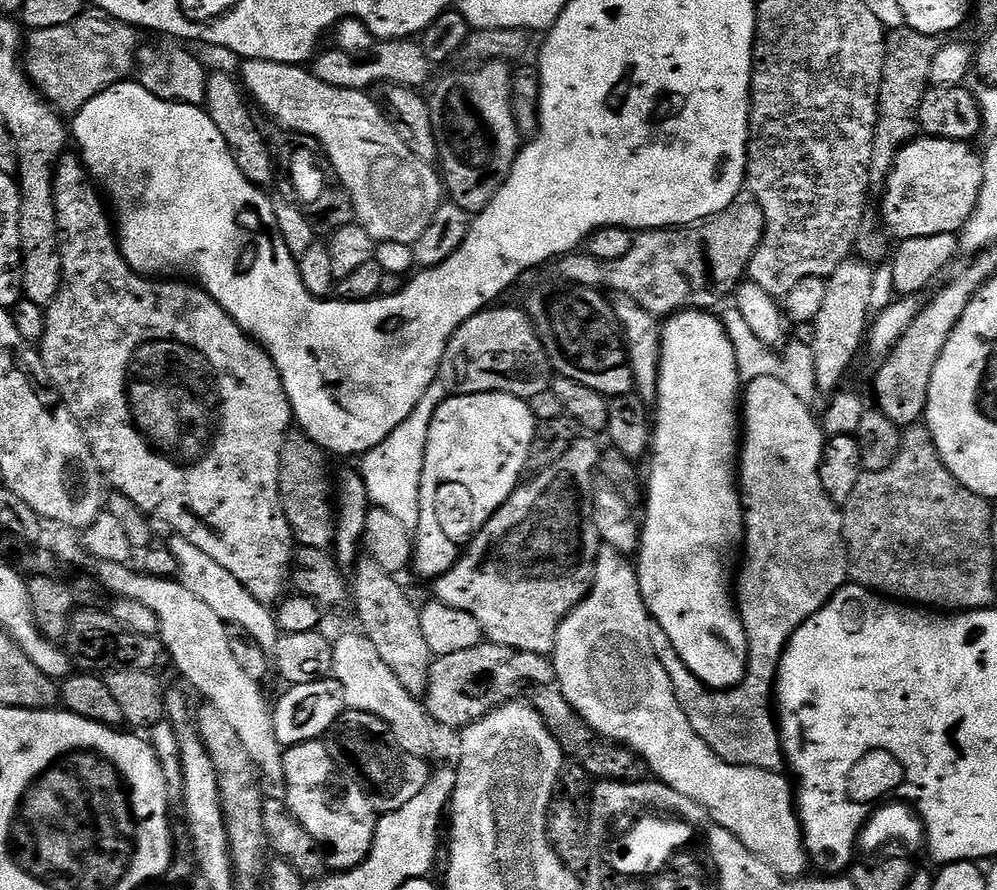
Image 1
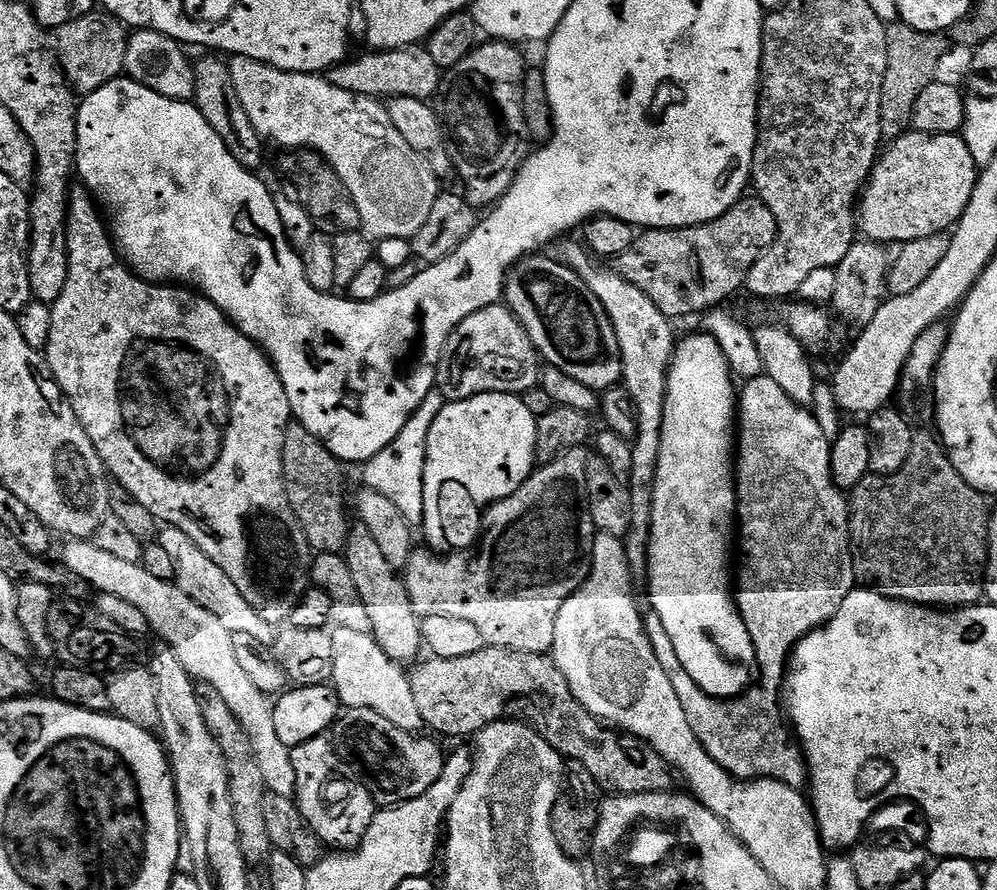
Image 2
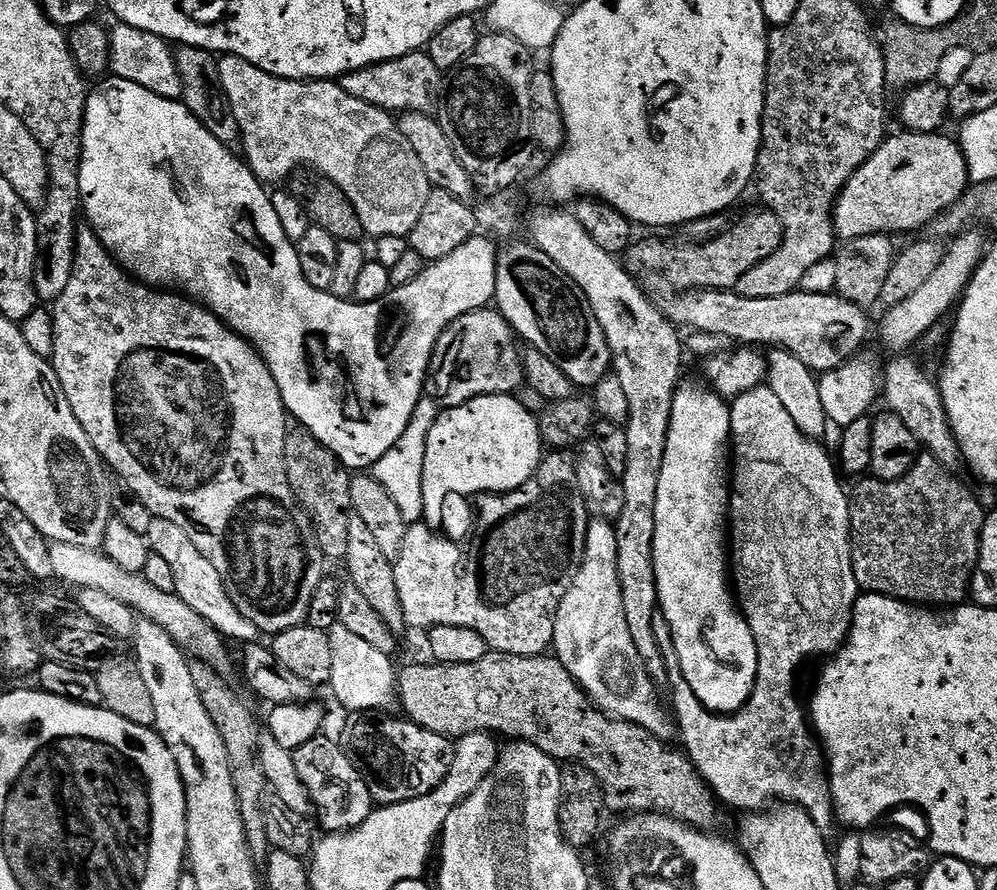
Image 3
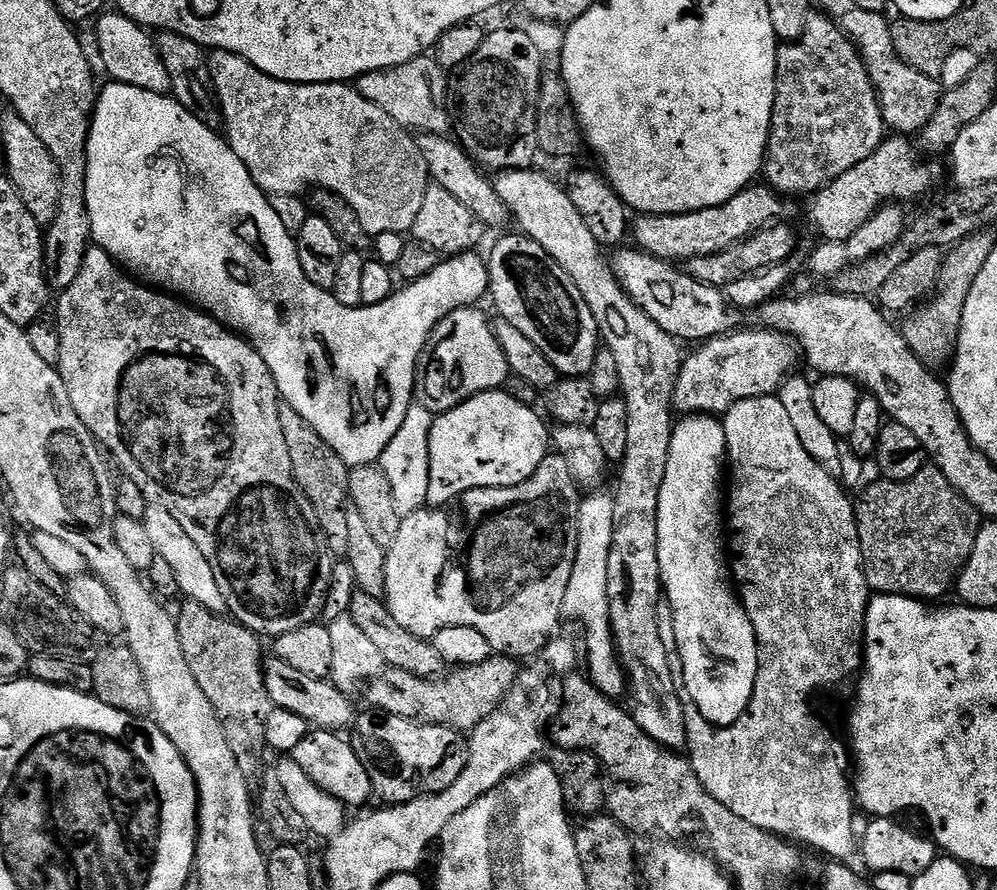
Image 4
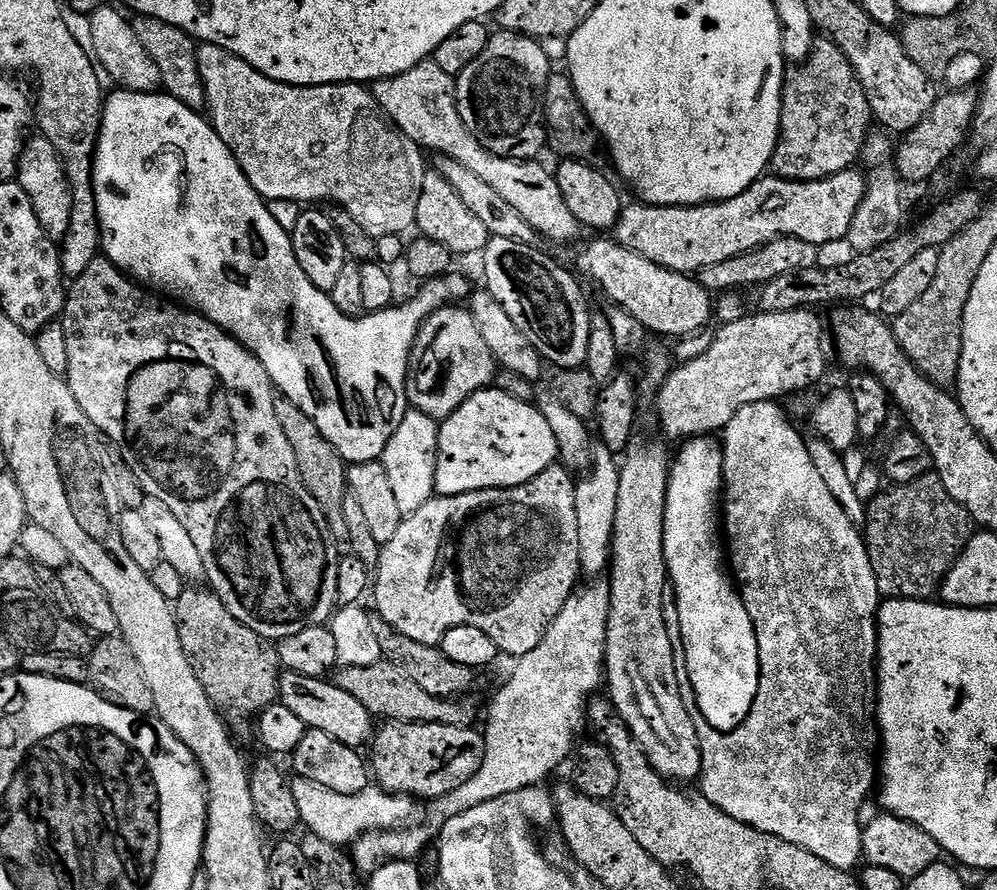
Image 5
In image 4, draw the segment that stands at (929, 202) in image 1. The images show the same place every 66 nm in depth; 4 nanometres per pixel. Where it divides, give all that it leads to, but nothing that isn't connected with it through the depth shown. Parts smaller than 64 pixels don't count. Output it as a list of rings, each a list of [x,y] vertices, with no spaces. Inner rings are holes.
[[[899,134],[885,139],[884,143],[878,146],[878,150],[874,150],[874,154],[870,154],[870,158],[866,158],[866,162],[858,162],[858,166],[854,166],[854,170],[846,170],[846,174],[834,178],[834,182],[830,182],[822,191],[811,197],[810,203],[812,205],[808,208],[808,216],[812,219],[813,226],[821,232],[821,237],[824,240],[843,240],[846,242],[854,234],[854,230],[858,230],[858,226],[862,226],[862,222],[870,219],[885,204],[905,202],[904,200],[920,200],[935,186],[935,166],[920,164],[921,153],[917,151],[914,144],[914,149],[912,149],[911,143],[913,144],[911,139]]]

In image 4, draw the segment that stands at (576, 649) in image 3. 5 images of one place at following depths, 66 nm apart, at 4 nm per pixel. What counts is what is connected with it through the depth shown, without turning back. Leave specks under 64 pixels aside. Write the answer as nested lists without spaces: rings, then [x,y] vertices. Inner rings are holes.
[[[596,490],[591,494],[585,495],[580,502],[580,509],[578,510],[578,554],[574,558],[574,574],[570,574],[570,586],[566,586],[566,602],[564,603],[564,616],[567,619],[577,620],[578,623],[584,627],[584,644],[582,640],[582,648],[588,651],[588,669],[586,675],[591,680],[598,690],[602,690],[602,694],[611,696],[613,698],[620,698],[623,692],[626,692],[626,673],[624,665],[620,663],[620,658],[616,654],[616,639],[612,636],[612,623],[610,622],[610,602],[608,601],[608,571],[610,570],[610,546],[614,538],[614,506],[616,505],[615,499],[611,495],[608,496],[604,490]]]

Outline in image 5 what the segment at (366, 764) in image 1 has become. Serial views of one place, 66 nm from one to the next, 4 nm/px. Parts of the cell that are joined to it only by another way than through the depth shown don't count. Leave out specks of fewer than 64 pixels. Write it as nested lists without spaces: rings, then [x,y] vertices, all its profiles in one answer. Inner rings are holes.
[[[381,723],[370,741],[371,775],[379,787],[394,796],[435,802],[478,774],[478,766],[482,766],[484,757],[484,738],[474,729],[472,726],[459,728],[445,724]]]

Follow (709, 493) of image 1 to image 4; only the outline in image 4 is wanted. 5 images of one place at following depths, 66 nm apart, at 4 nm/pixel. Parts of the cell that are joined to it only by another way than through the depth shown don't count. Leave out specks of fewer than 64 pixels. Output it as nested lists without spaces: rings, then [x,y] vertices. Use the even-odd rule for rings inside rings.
[[[688,414],[683,417],[684,420],[675,425],[672,430],[672,437],[670,438],[670,458],[666,462],[666,478],[662,478],[662,494],[658,494],[658,566],[660,567],[660,582],[662,585],[663,595],[666,597],[666,608],[672,611],[672,632],[670,628],[670,636],[671,639],[676,640],[678,642],[678,654],[680,655],[680,668],[684,672],[684,679],[682,681],[683,691],[686,693],[688,691],[687,699],[694,706],[698,706],[698,710],[702,714],[702,718],[706,718],[711,722],[711,724],[716,725],[718,728],[725,728],[726,726],[730,726],[731,724],[736,724],[738,722],[738,718],[742,718],[742,714],[748,709],[748,703],[750,702],[750,698],[754,694],[754,682],[756,681],[756,675],[758,674],[758,670],[760,669],[760,644],[756,640],[756,635],[754,634],[754,626],[750,622],[750,618],[748,617],[748,612],[745,610],[744,605],[740,603],[739,595],[734,591],[733,581],[730,579],[730,556],[726,551],[726,492],[722,487],[720,489],[720,483],[725,483],[726,480],[726,460],[725,456],[728,451],[728,443],[726,442],[726,430],[724,429],[723,423],[715,415],[712,414]]]

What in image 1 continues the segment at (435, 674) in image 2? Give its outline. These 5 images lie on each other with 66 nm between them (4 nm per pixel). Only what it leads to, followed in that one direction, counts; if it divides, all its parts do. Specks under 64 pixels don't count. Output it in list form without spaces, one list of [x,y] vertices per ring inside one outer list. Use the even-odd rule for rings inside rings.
[[[482,642],[470,650],[462,650],[459,654],[446,654],[433,659],[430,678],[428,679],[428,691],[426,693],[426,707],[429,716],[437,725],[444,728],[456,728],[463,730],[469,728],[474,722],[478,722],[486,714],[490,714],[502,704],[509,702],[523,702],[531,704],[537,714],[546,722],[550,734],[558,742],[565,757],[571,763],[580,764],[588,771],[589,777],[601,780],[627,780],[639,782],[645,779],[646,765],[635,752],[631,752],[625,744],[616,744],[613,740],[607,740],[605,736],[599,736],[587,722],[582,719],[566,702],[566,694],[562,694],[562,686],[558,682],[558,674],[554,670],[551,659],[548,656],[539,656],[526,650],[518,650],[510,646],[502,646],[491,642]]]

